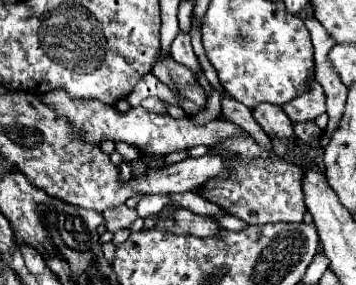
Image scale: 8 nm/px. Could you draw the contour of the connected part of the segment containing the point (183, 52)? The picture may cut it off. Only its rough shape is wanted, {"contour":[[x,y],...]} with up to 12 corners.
{"contour":[[178,33],[172,59],[198,73],[200,65],[190,45],[190,35]]}

